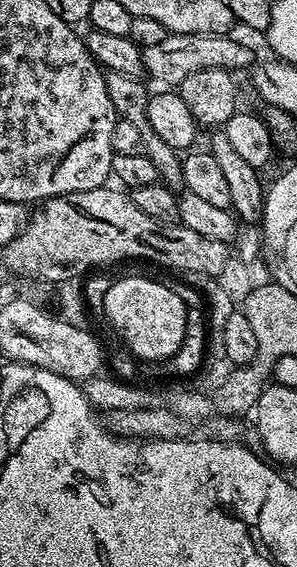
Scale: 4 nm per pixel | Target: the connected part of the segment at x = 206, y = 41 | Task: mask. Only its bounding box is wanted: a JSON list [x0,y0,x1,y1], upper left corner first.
[142,33,257,89]

